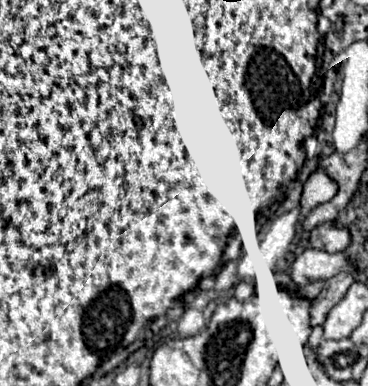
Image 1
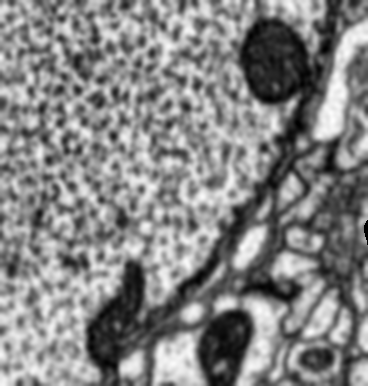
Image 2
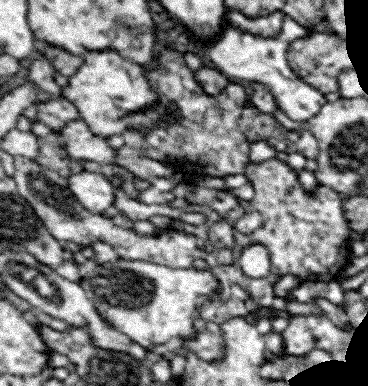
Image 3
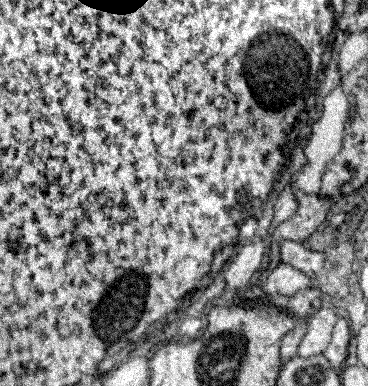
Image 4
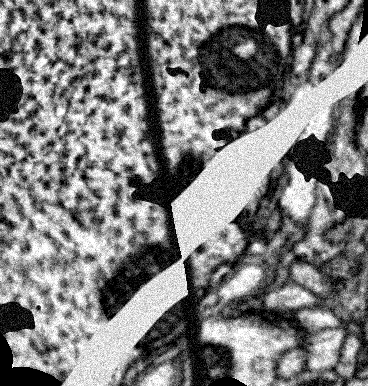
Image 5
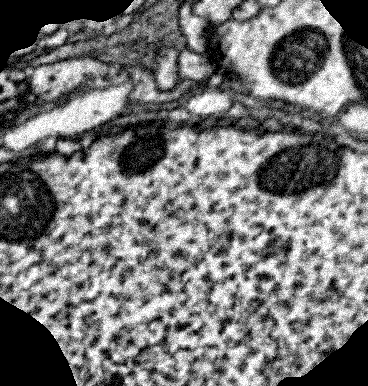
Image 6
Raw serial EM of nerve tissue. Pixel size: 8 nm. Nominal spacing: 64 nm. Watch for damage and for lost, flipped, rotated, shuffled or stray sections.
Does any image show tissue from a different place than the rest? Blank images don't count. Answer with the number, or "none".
3

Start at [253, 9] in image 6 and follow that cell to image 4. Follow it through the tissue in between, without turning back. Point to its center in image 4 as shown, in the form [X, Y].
[289, 345]

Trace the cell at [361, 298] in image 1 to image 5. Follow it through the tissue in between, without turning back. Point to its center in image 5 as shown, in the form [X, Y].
[324, 345]

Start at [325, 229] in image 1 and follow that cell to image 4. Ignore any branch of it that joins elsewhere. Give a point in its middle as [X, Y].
[294, 254]

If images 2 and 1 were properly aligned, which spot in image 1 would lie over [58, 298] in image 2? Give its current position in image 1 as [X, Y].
[30, 299]

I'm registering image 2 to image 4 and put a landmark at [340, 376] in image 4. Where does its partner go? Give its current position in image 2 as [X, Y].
[340, 362]

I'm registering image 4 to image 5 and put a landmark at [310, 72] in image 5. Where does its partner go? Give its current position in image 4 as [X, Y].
[341, 81]

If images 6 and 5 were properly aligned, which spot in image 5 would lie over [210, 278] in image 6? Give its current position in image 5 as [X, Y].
[83, 133]

